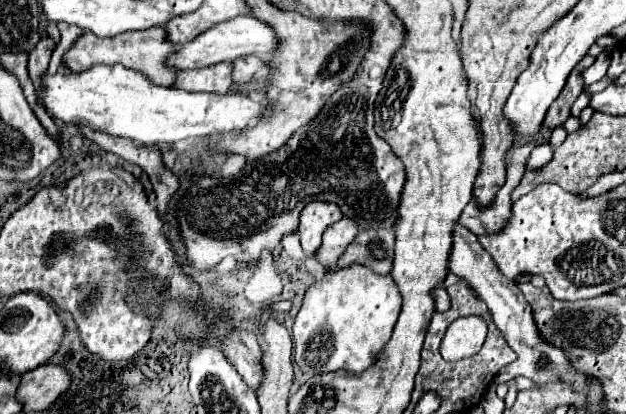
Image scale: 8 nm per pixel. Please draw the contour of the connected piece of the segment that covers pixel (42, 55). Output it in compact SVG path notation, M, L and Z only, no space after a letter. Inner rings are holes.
M46 36L42 38L36 48L30 52L30 60L28 60L28 72L30 72L30 78L36 82L38 76L44 74L44 70L48 70L48 62L50 62L50 56L56 48L56 42L52 36Z

